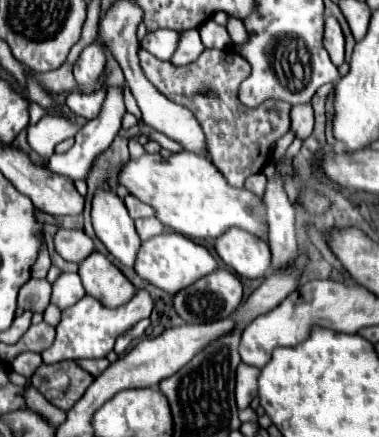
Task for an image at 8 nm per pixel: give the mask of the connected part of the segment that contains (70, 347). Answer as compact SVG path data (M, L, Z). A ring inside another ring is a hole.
M138 290L136 296L118 308L106 308L92 296L84 296L78 304L66 308L62 312L62 322L56 328L54 344L42 352L42 360L48 364L62 362L62 360L80 360L80 358L104 358L108 352L114 350L114 342L118 336L126 334L136 322L148 318L152 312L152 298L146 290Z

